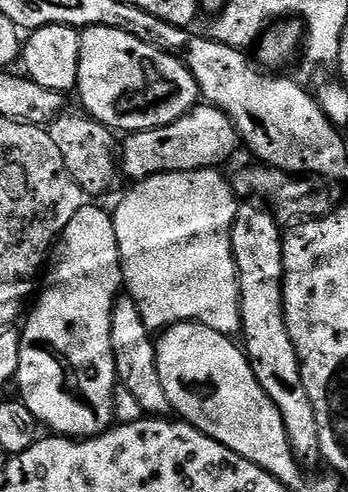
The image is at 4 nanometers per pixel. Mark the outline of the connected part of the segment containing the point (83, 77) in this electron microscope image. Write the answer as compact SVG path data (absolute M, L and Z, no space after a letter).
M90 25L80 30L80 34L79 79L75 93L76 96L81 96L81 101L85 104L84 112L100 125L107 126L111 131L122 129L122 134L125 135L155 127L167 127L190 113L194 105L198 104L197 84L181 58L159 51L135 39L135 35L127 35L127 31L119 31L115 27Z

